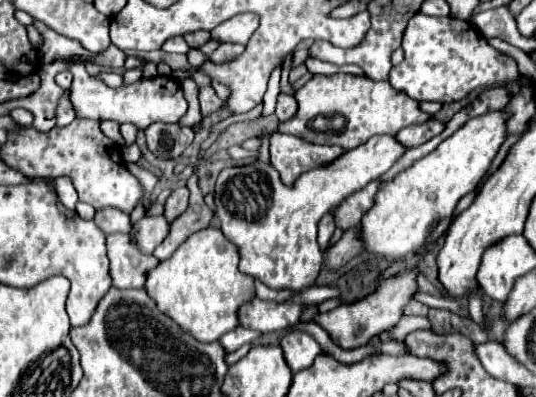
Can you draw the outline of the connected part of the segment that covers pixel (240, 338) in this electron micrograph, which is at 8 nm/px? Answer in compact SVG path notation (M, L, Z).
M238 327L238 329L230 331L230 333L226 333L226 335L220 339L220 343L224 345L224 349L226 349L228 353L232 353L232 351L236 351L238 347L242 347L244 343L252 343L254 337L258 337L258 335L260 335L260 333L256 333L256 331L250 331L250 329L246 329L246 327Z

